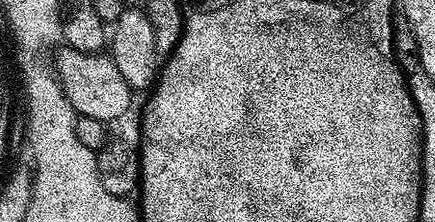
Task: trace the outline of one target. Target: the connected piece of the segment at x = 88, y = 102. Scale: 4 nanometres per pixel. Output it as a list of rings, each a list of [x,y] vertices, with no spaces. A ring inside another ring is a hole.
[[[63,47],[63,50],[55,57],[53,73],[59,84],[63,86],[63,96],[69,99],[69,103],[80,117],[110,123],[123,116],[131,105],[133,91],[129,83],[125,83],[121,71],[117,71],[110,56],[102,52],[86,53]]]

